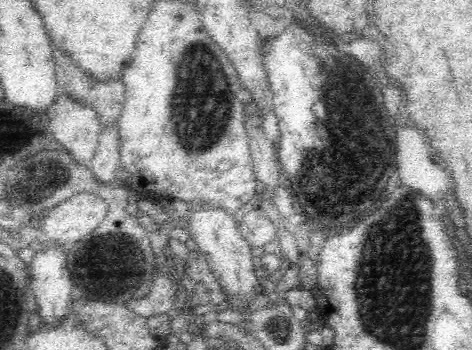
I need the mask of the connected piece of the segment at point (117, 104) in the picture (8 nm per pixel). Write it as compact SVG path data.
M52 44L51 49L58 88L62 88L68 91L68 94L72 95L72 97L82 99L84 103L88 103L99 114L102 126L118 123L125 99L123 80L120 77L110 78L110 80L98 80L96 76L90 76L88 72L84 72L84 70L78 67L74 57L64 47Z

